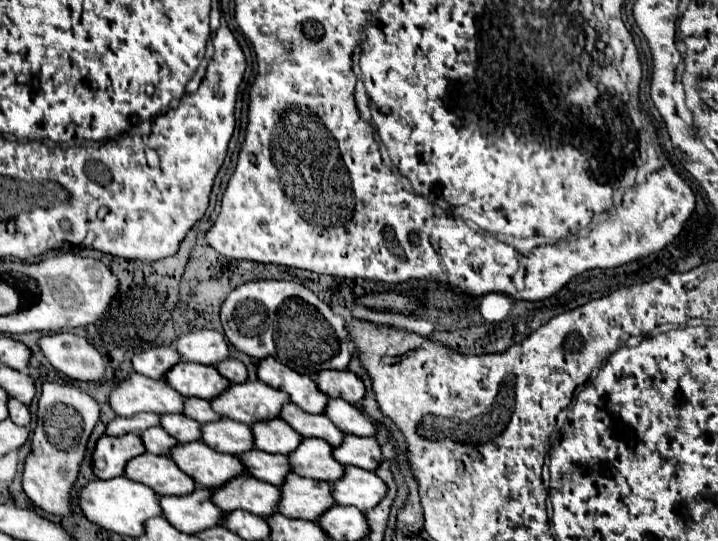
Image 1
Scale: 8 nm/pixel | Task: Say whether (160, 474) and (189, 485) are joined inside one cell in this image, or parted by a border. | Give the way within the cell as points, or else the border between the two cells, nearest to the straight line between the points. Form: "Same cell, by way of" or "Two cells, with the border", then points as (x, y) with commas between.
Same cell, by way of (168, 472)

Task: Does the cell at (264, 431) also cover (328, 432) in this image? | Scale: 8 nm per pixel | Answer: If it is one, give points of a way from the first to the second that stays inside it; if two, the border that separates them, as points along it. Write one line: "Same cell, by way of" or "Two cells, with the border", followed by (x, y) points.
Two cells, with the border (279, 417), (303, 438)

